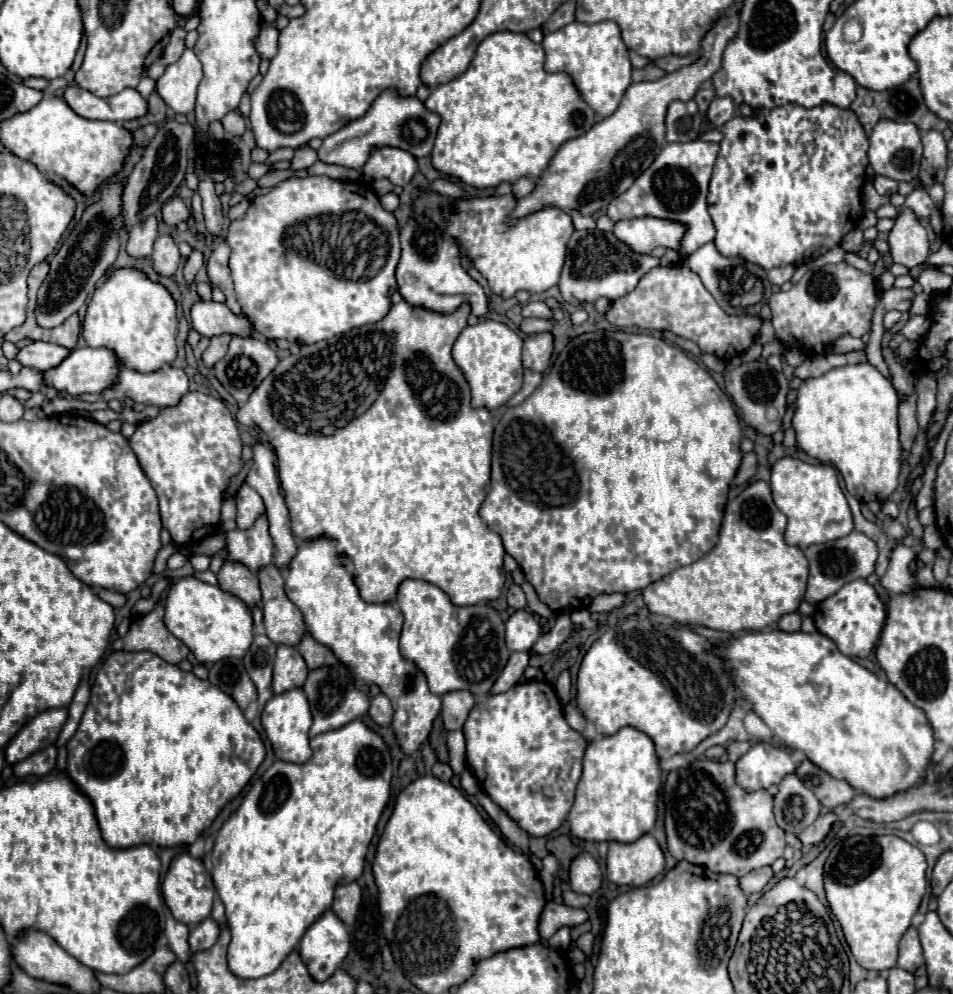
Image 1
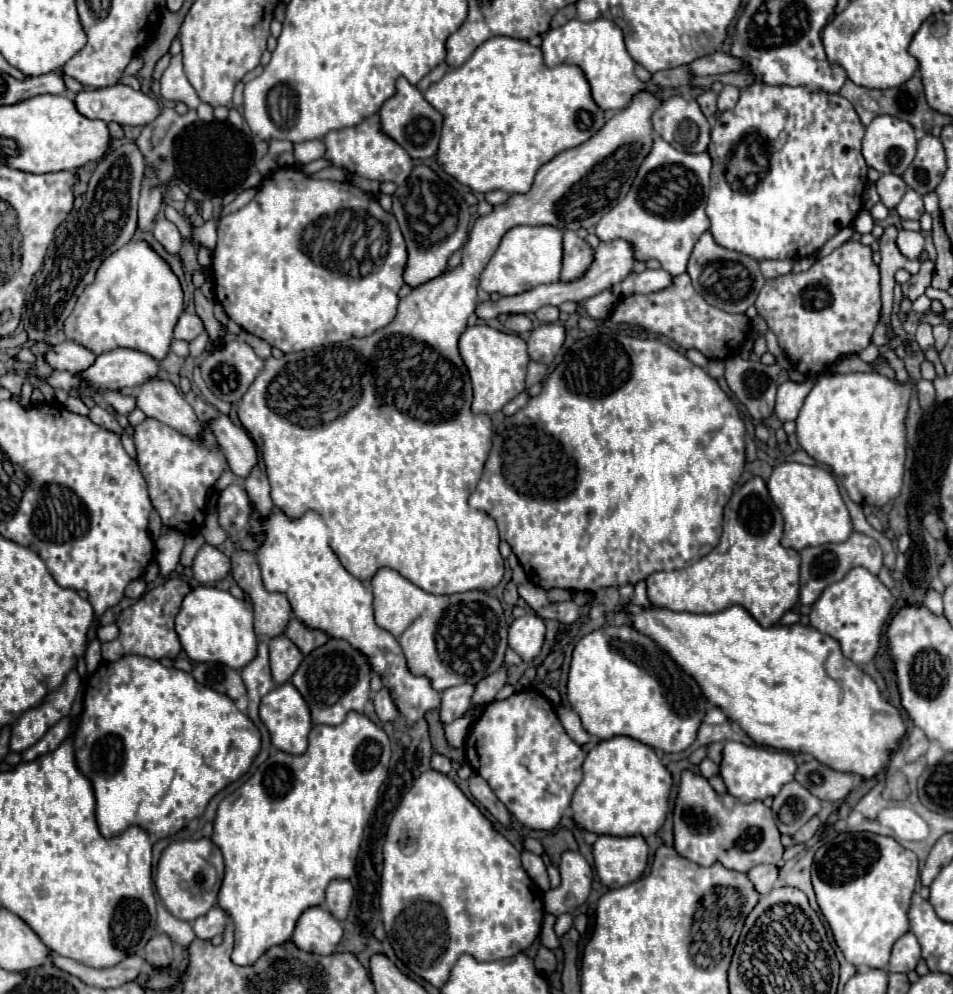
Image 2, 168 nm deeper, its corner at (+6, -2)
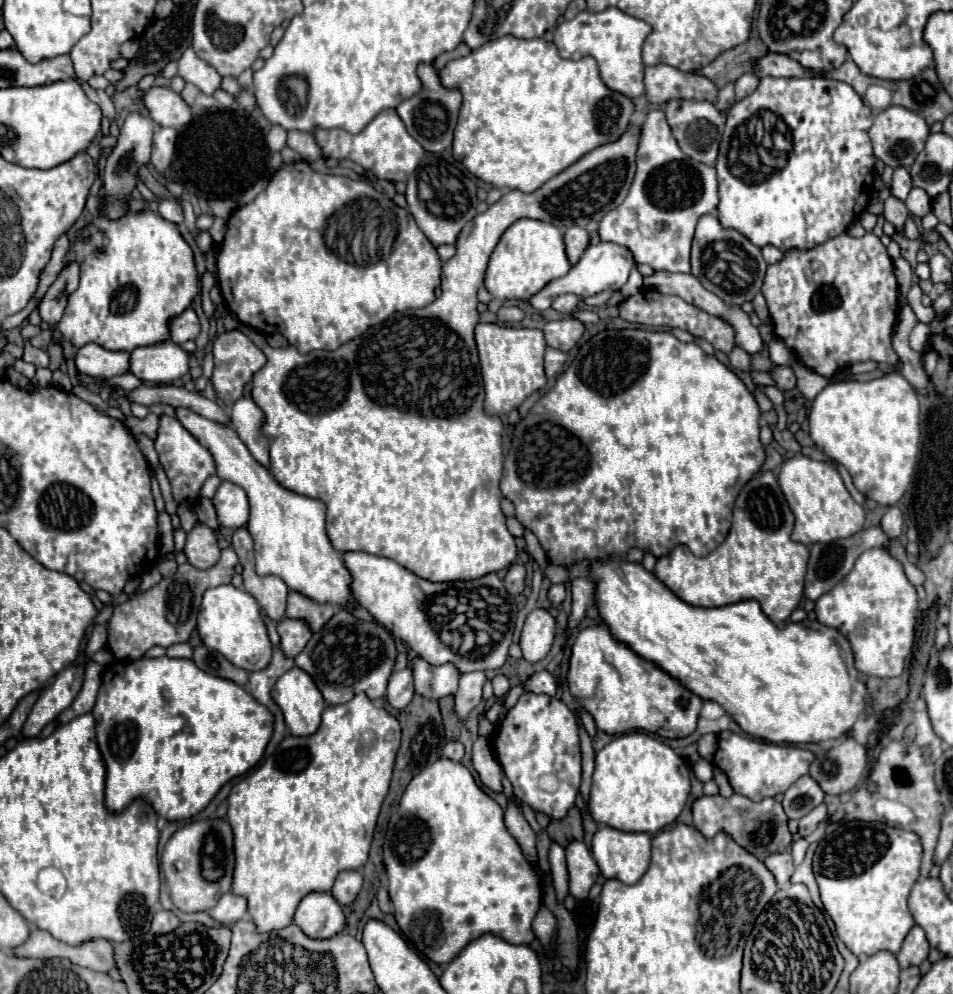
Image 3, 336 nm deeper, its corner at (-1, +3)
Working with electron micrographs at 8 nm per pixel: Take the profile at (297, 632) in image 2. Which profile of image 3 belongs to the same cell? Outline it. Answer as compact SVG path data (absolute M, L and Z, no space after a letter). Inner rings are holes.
M289 592L287 596L287 616L307 620L313 632L317 632L329 620L329 616L333 616L333 612L335 606L319 604L299 592Z

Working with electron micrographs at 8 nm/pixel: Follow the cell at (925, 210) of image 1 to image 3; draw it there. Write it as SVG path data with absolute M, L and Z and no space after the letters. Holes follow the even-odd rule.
M913 188L905 200L911 216L917 216L917 218L923 218L925 214L931 212L931 198L925 190L921 188Z

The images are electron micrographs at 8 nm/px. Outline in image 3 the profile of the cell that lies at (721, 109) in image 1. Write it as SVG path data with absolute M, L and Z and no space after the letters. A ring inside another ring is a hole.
M745 74L741 76L741 80L735 82L735 94L737 94L737 100L749 96L757 86L759 86L759 76L757 74Z

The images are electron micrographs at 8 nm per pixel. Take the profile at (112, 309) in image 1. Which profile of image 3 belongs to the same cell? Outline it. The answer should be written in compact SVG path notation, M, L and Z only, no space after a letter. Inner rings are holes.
M151 210L127 212L123 218L111 222L99 212L87 226L83 226L73 242L67 258L75 258L81 266L79 288L67 296L67 308L57 328L63 338L75 348L95 342L107 350L131 352L139 346L151 346L169 338L169 320L191 306L197 288L197 268L193 250L179 232L179 226L161 218Z

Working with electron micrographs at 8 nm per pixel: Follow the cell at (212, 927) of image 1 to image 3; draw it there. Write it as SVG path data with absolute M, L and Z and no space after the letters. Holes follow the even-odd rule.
M227 892L225 896L219 898L219 902L209 910L209 914L225 924L225 926L231 926L235 924L237 920L245 918L247 916L247 900L243 896L237 896L233 892Z

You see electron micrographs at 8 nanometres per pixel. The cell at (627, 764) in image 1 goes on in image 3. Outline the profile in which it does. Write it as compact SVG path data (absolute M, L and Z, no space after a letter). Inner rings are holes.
M629 732L597 752L589 810L595 822L623 832L653 834L675 822L689 790L689 768L681 756L645 732Z

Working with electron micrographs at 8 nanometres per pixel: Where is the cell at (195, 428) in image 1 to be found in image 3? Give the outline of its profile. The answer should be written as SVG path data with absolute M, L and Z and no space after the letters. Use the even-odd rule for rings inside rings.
M161 416L159 420L159 432L157 432L157 440L155 440L155 450L159 454L159 462L163 464L167 478L171 482L171 490L173 490L173 498L177 502L189 502L193 504L199 498L199 490L203 486L203 482L215 474L215 462L213 456L209 454L207 448L203 448L185 428L183 424L173 418L173 416Z

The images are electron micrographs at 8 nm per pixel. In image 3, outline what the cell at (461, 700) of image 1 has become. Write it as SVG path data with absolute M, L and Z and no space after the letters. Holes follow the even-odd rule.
M467 672L461 676L459 690L455 692L455 712L461 720L465 720L475 706L479 706L483 684L485 672Z

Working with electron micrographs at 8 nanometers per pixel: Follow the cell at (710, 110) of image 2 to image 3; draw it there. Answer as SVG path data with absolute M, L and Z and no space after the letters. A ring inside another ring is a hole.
M727 84L725 88L719 90L719 100L717 100L715 108L721 110L721 112L725 112L725 110L729 110L735 102L737 102L737 98L735 98L735 88L733 88L733 84Z

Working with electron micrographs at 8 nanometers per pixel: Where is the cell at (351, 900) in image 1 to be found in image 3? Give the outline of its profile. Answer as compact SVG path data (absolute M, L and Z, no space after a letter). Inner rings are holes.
M343 870L337 874L331 894L341 906L345 906L355 900L357 892L361 890L361 884L363 884L363 876L357 870Z

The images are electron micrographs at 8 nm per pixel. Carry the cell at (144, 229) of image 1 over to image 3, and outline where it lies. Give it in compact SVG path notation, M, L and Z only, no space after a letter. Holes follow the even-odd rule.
M157 128L153 136L153 152L151 152L151 162L157 172L163 172L175 152L175 138L177 130L175 128Z

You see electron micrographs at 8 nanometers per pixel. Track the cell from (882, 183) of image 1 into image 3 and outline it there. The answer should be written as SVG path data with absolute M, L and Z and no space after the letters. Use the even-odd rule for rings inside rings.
M897 168L893 174L893 182L891 182L891 194L897 196L899 200L905 200L905 196L909 194L909 190L913 188L911 184L911 176L907 168Z

